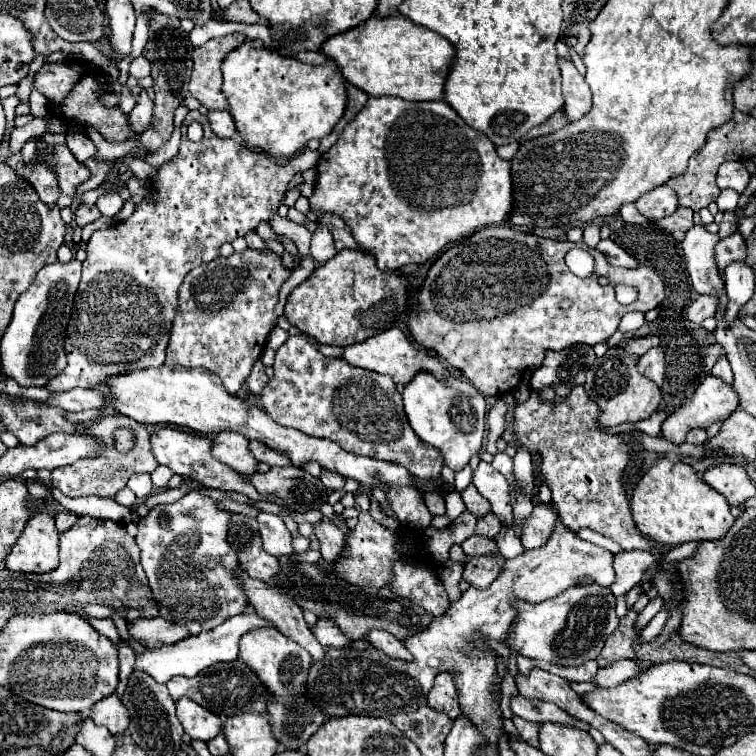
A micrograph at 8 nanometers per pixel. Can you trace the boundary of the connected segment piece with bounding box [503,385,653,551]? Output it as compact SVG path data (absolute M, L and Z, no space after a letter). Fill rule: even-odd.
M583 385L571 389L563 401L543 401L539 393L531 391L525 403L517 403L513 411L513 425L505 429L503 439L509 447L525 447L533 457L541 453L541 471L537 471L539 483L545 483L553 491L553 505L559 511L559 519L573 531L589 527L615 543L625 551L651 551L651 539L643 537L635 527L625 489L621 485L621 471L629 463L631 447L623 435L607 433L599 425L599 405L587 395Z

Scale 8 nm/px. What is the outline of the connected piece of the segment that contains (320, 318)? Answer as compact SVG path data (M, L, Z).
M345 249L337 253L327 263L319 265L307 281L303 281L287 299L285 315L293 327L297 327L303 335L315 337L319 343L325 345L339 345L347 347L353 343L361 343L367 337L387 331L391 327L407 329L407 321L401 321L407 317L407 303L409 303L409 275L403 275L401 271L381 271L375 265L373 253L359 251L359 249Z

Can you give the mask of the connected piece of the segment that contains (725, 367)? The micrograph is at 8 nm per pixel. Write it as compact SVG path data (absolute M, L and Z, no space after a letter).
M721 357L721 359L715 363L715 367L711 369L711 375L715 375L715 377L721 377L721 379L723 379L723 381L727 381L727 383L733 383L731 365L729 365L729 361L727 361L725 357Z

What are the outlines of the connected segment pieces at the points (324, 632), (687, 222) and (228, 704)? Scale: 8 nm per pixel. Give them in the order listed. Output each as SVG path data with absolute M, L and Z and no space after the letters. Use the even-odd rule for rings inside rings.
M319 619L317 625L313 627L313 633L317 637L317 641L323 645L323 647L337 647L337 649L345 649L351 645L351 639L347 639L339 627L329 621L329 619Z
M677 207L677 211L673 215L669 215L669 217L665 217L661 221L661 223L665 223L661 227L665 227L667 233L671 233L677 241L681 241L685 237L685 233L693 227L693 219L691 217L693 217L693 211L691 209Z
M239 659L227 661L227 663L215 663L191 679L173 677L167 683L167 687L169 687L169 693L175 701L179 701L181 697L191 697L201 707L209 709L211 713L215 713L223 719L231 717L231 715L239 715L239 713L257 713L257 711L267 713L267 705L273 701L271 693L265 693L263 683L259 681L257 673Z

